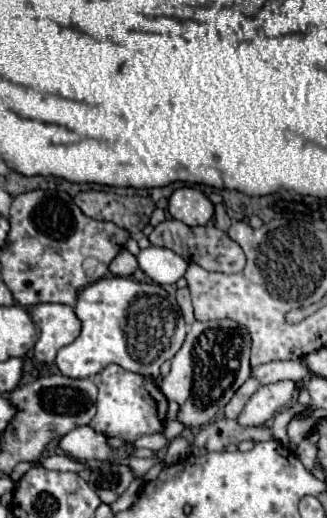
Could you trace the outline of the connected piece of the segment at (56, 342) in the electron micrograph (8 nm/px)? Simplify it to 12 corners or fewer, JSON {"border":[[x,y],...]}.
{"border":[[38,303],[30,315],[40,329],[34,355],[50,365],[56,351],[80,335],[70,305]]}

